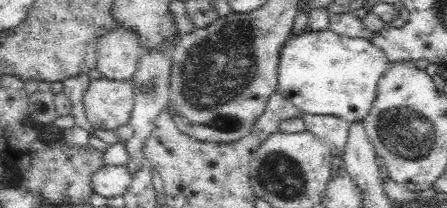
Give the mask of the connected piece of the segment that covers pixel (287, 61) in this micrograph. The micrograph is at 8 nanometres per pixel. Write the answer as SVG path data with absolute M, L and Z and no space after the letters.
M307 26L299 34L283 44L277 62L276 93L304 115L335 116L347 122L362 121L368 116L375 101L377 80L387 68L388 60L383 51L378 50L369 39L340 36L331 30L307 31Z

